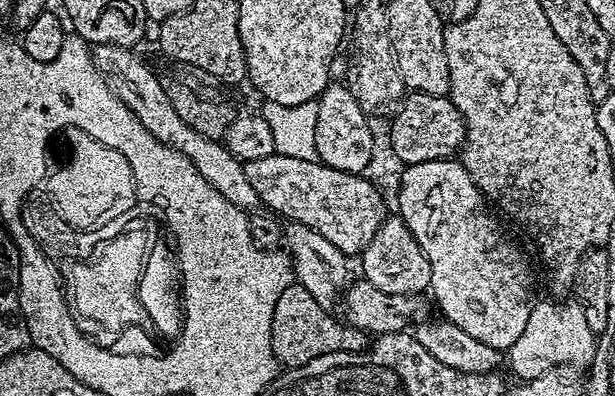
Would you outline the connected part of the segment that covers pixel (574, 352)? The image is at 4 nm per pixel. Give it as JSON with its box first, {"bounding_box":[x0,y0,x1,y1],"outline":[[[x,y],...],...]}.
{"bounding_box":[507,302,595,380],"outline":[[[541,302],[537,306],[536,303],[536,305],[530,309],[529,315],[527,316],[527,325],[523,327],[523,336],[519,336],[519,340],[515,340],[515,344],[511,344],[511,348],[507,352],[507,366],[510,366],[510,368],[518,374],[518,379],[521,380],[528,380],[535,376],[543,376],[543,372],[547,372],[556,366],[575,366],[581,368],[593,361],[593,352],[595,349],[595,341],[593,342],[593,340],[595,340],[595,333],[587,326],[587,323],[583,318],[583,312],[578,305],[570,304],[570,306],[556,306],[553,302]]]}

